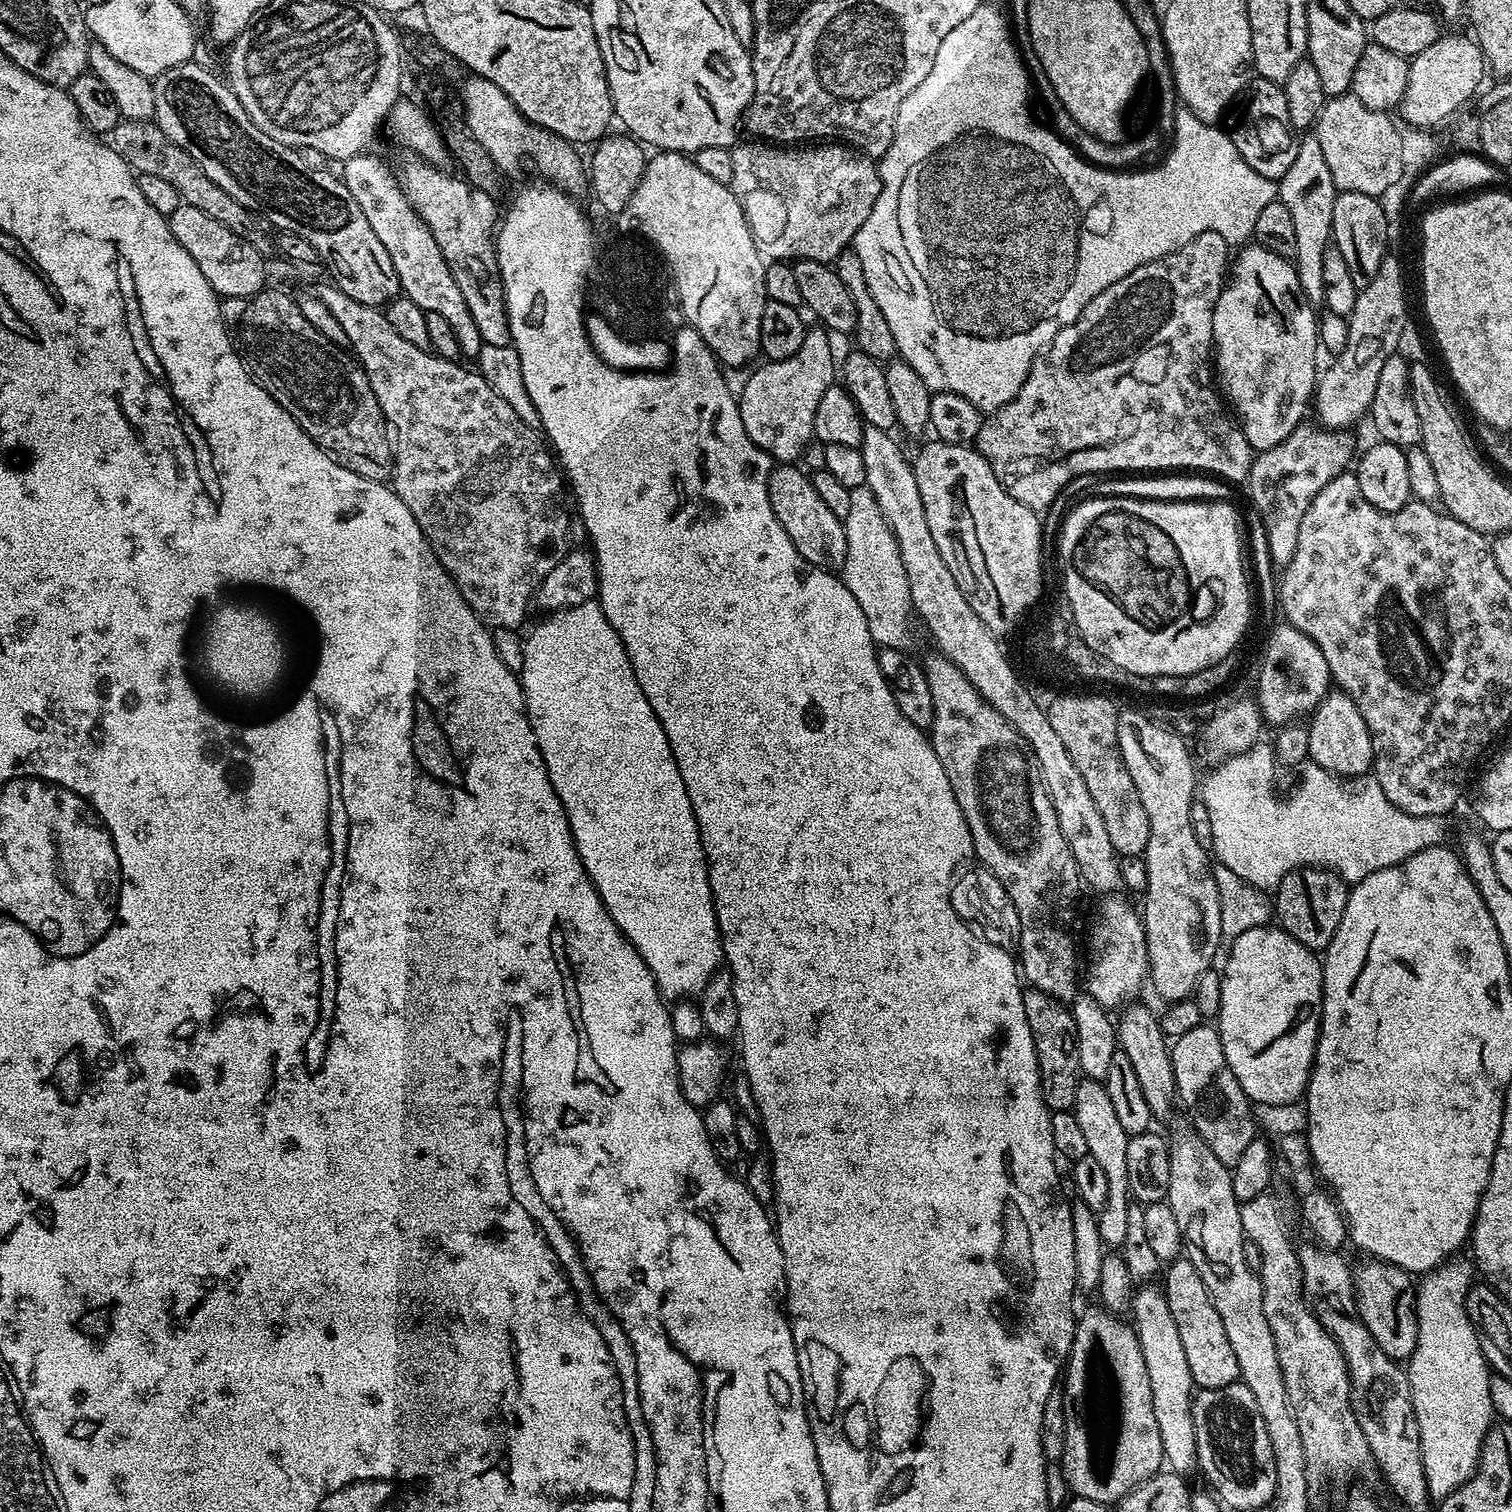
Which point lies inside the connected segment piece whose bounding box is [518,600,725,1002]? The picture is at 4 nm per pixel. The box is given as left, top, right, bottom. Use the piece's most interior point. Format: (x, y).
(609, 760)

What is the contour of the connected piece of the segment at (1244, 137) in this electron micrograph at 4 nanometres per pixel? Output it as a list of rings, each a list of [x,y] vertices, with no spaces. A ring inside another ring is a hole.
[[[1253,75],[1244,83],[1244,89],[1238,93],[1230,108],[1232,128],[1230,135],[1234,146],[1238,146],[1238,154],[1246,158],[1246,162],[1258,174],[1271,180],[1280,181],[1294,163],[1294,154],[1298,154],[1297,129],[1290,122],[1290,113],[1286,110],[1286,94],[1281,85],[1270,82],[1266,78]]]

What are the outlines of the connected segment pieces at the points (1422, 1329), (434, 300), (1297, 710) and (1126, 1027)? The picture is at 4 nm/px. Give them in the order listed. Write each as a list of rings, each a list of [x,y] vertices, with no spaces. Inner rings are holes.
[[[1463,1256],[1445,1261],[1434,1271],[1425,1273],[1417,1283],[1415,1314],[1418,1318],[1418,1342],[1406,1371],[1411,1386],[1415,1421],[1418,1422],[1423,1469],[1428,1492],[1441,1500],[1460,1488],[1476,1471],[1485,1434],[1492,1427],[1494,1413],[1489,1394],[1490,1369],[1485,1362],[1480,1338],[1465,1308],[1465,1298],[1473,1285],[1476,1268],[1473,1261]]]
[[[368,155],[351,156],[343,161],[342,179],[350,194],[354,194],[354,202],[358,202],[362,214],[366,214],[366,222],[370,222],[382,246],[386,246],[386,254],[390,254],[390,262],[394,262],[394,270],[398,270],[401,293],[409,296],[425,313],[442,314],[442,318],[450,322],[454,338],[458,338],[461,357],[479,357],[481,342],[478,326],[474,326],[474,318],[470,318],[470,310],[462,299],[462,290],[458,290],[458,282],[454,282],[454,274],[450,274],[450,266],[446,266],[446,258],[442,258],[442,250],[438,250],[434,234],[430,234],[426,222],[418,218],[404,197],[397,173],[388,169],[386,161]]]
[[[1287,622],[1280,625],[1268,636],[1268,649],[1260,664],[1260,696],[1258,703],[1264,719],[1269,725],[1283,726],[1299,721],[1303,712],[1315,712],[1322,698],[1330,691],[1332,675],[1326,666],[1322,650],[1302,630]]]
[[[1133,1002],[1127,1005],[1126,1010],[1119,1013],[1121,1016],[1120,1020],[1118,1016],[1116,1024],[1116,1038],[1119,1051],[1124,1052],[1126,1058],[1130,1058],[1130,1066],[1134,1066],[1138,1086],[1142,1086],[1142,1094],[1146,1097],[1153,1117],[1160,1121],[1166,1119],[1171,1114],[1172,1107],[1177,1107],[1178,1104],[1170,1040],[1160,1028],[1160,1016],[1140,1003]]]

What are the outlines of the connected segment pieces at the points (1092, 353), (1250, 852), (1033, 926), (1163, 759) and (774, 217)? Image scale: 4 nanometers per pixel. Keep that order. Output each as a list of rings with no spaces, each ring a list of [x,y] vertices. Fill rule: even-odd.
[[[1217,232],[1198,234],[1198,238],[1186,242],[1186,246],[1154,262],[1146,262],[1146,266],[1138,266],[1138,270],[1114,282],[1114,286],[1102,290],[1102,294],[1098,294],[1098,298],[1091,300],[1086,310],[1082,310],[1082,314],[1078,314],[1074,322],[1070,322],[1050,341],[1048,347],[1032,363],[1032,369],[1022,390],[1018,390],[1018,394],[1013,400],[1006,402],[1006,406],[996,409],[985,419],[974,441],[976,451],[988,459],[998,482],[1002,482],[1010,498],[1018,498],[1022,506],[1034,510],[1037,514],[1044,514],[1044,511],[1055,502],[1056,495],[1071,480],[1076,480],[1079,476],[1088,476],[1091,472],[1111,474],[1113,472],[1143,473],[1145,470],[1195,470],[1200,474],[1211,474],[1224,482],[1247,481],[1254,459],[1254,450],[1246,442],[1244,429],[1231,415],[1228,417],[1224,413],[1224,408],[1220,405],[1222,396],[1214,383],[1212,323],[1214,322],[1214,306],[1218,302],[1220,289],[1224,287],[1226,269],[1230,264],[1228,251],[1230,251],[1230,245],[1226,238],[1222,238],[1222,234]]]
[[[1261,742],[1215,765],[1209,771],[1212,773],[1202,780],[1202,799],[1206,810],[1210,810],[1210,822],[1214,829],[1212,852],[1215,859],[1230,866],[1230,870],[1234,870],[1238,878],[1250,882],[1250,886],[1274,890],[1282,878],[1286,878],[1286,874],[1296,868],[1309,866],[1323,866],[1351,886],[1378,870],[1403,864],[1414,854],[1435,848],[1443,841],[1440,840],[1444,836],[1441,817],[1411,816],[1398,810],[1398,806],[1394,806],[1394,802],[1382,794],[1382,786],[1378,786],[1375,775],[1362,776],[1349,783],[1345,777],[1336,776],[1308,762],[1303,765],[1304,773],[1296,789],[1285,800],[1279,800],[1276,797],[1276,770],[1278,763],[1273,745]]]
[[[943,654],[935,655],[929,658],[928,664],[926,662],[924,668],[934,702],[933,722],[930,727],[932,749],[938,754],[938,762],[942,762],[942,770],[946,770],[946,778],[950,778],[954,798],[958,798],[958,806],[962,810],[962,818],[966,818],[966,826],[970,826],[969,833],[974,836],[973,849],[977,852],[979,863],[992,872],[994,878],[998,878],[998,882],[1002,882],[1006,894],[1010,894],[1010,902],[1014,902],[1014,910],[1018,910],[1018,922],[1020,923],[1019,971],[1028,988],[1036,988],[1042,994],[1061,1002],[1071,1002],[1082,992],[1082,972],[1081,969],[1080,972],[1076,969],[1076,940],[1072,937],[1072,919],[1076,916],[1076,899],[1080,896],[1080,888],[1082,889],[1080,871],[1074,862],[1074,854],[1070,854],[1070,846],[1062,834],[1062,826],[1058,826],[1058,814],[1054,810],[1052,799],[1048,796],[1048,789],[1044,787],[1043,783],[1034,779],[1034,764],[1030,759],[1029,749],[1026,747],[1025,741],[1021,740],[1018,730],[1014,730],[1014,726],[1010,722],[1006,722],[1006,718],[1002,718],[1002,714],[998,714],[998,710],[994,710],[994,706],[990,706],[990,702],[981,698],[976,687],[966,678],[966,674],[962,674],[962,670],[958,670],[956,664],[953,664]]]
[[[1121,711],[1118,746],[1126,770],[1134,778],[1134,790],[1142,798],[1146,818],[1150,818],[1150,838],[1142,857],[1146,866],[1142,919],[1150,988],[1152,984],[1164,1002],[1175,1002],[1189,999],[1198,978],[1213,967],[1212,959],[1222,948],[1222,914],[1212,873],[1213,861],[1210,853],[1202,850],[1190,827],[1190,806],[1198,792],[1197,765],[1189,745],[1188,748],[1184,745],[1187,744],[1185,737],[1160,724],[1140,712]]]
[[[749,141],[737,143],[732,148],[733,177],[729,188],[742,206],[756,240],[756,249],[765,259],[776,262],[808,260],[833,263],[853,243],[857,231],[874,208],[881,192],[877,163],[859,149],[838,142],[787,148]]]

